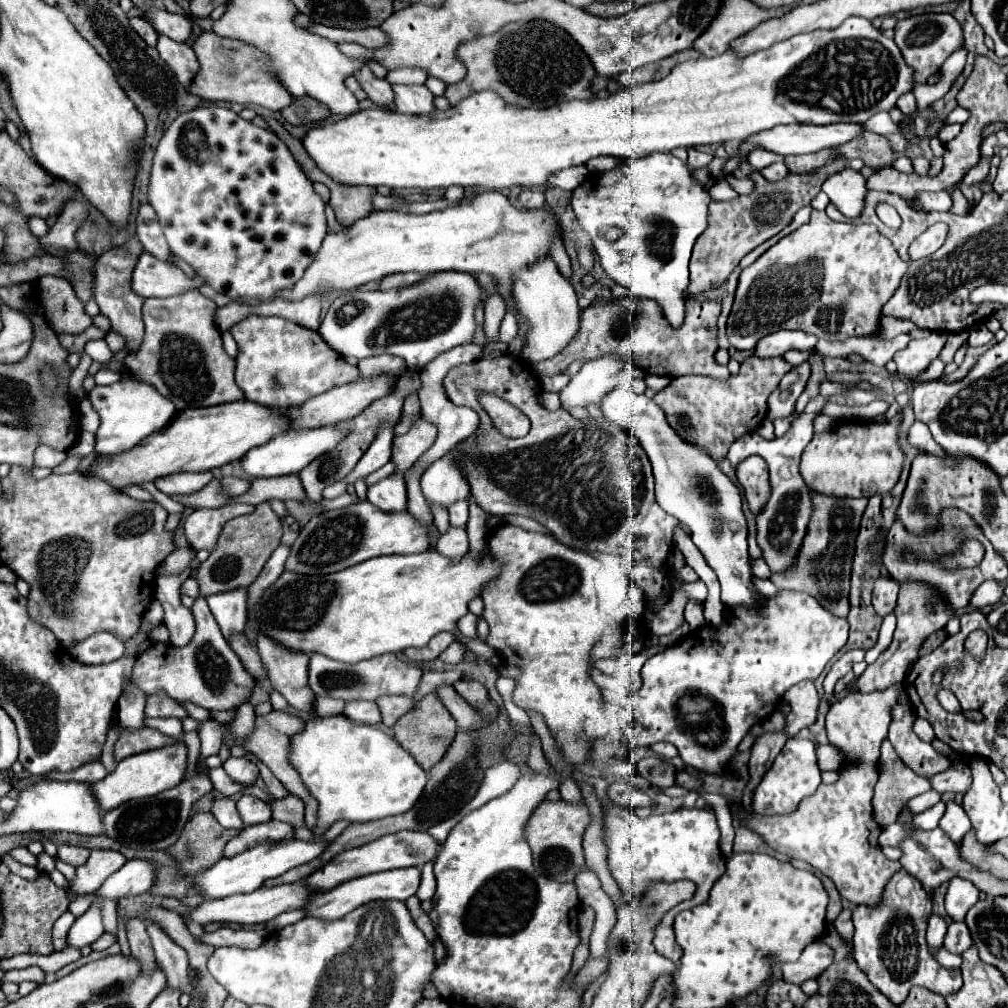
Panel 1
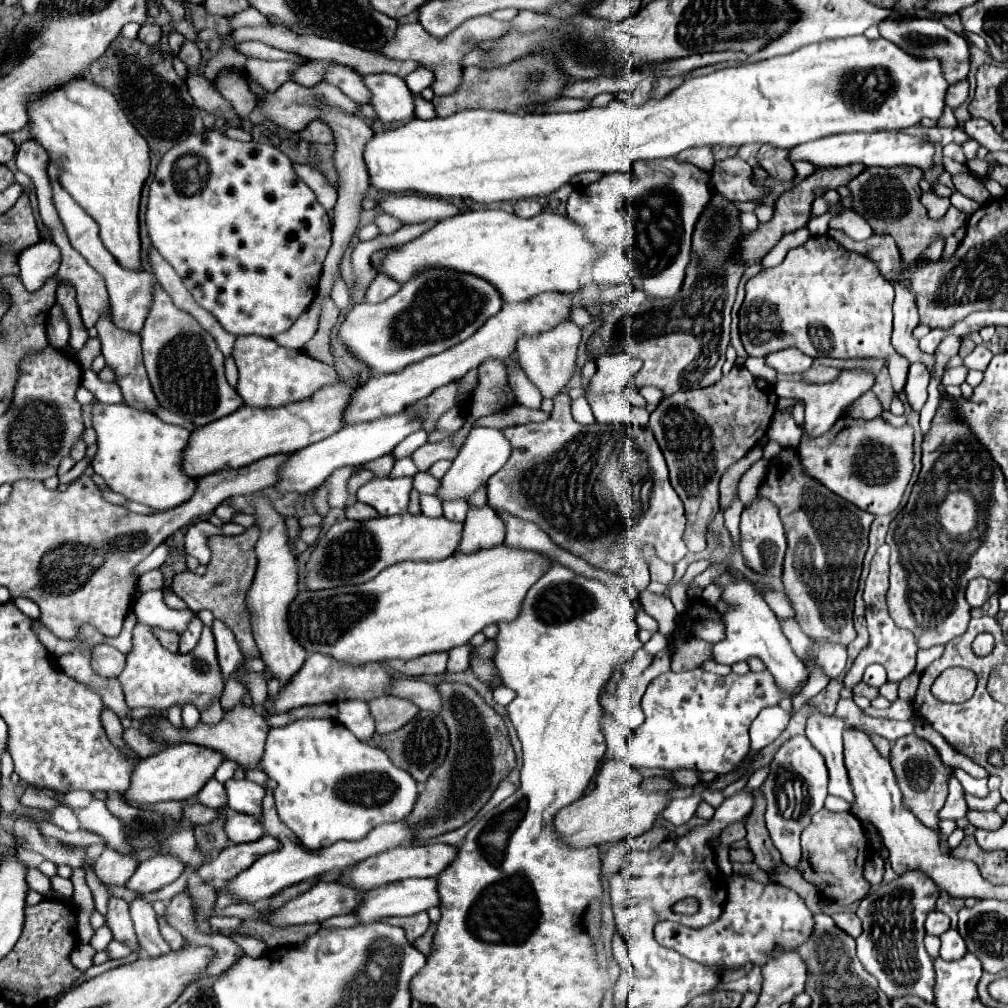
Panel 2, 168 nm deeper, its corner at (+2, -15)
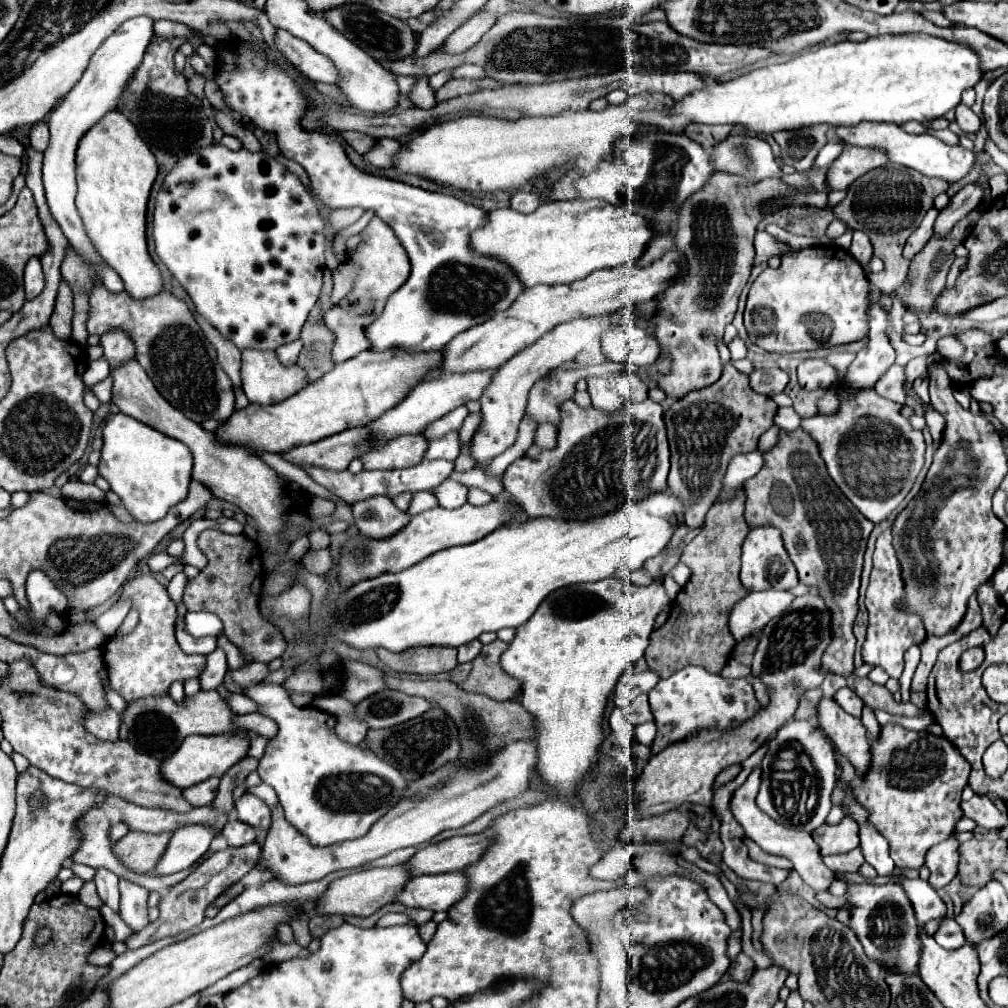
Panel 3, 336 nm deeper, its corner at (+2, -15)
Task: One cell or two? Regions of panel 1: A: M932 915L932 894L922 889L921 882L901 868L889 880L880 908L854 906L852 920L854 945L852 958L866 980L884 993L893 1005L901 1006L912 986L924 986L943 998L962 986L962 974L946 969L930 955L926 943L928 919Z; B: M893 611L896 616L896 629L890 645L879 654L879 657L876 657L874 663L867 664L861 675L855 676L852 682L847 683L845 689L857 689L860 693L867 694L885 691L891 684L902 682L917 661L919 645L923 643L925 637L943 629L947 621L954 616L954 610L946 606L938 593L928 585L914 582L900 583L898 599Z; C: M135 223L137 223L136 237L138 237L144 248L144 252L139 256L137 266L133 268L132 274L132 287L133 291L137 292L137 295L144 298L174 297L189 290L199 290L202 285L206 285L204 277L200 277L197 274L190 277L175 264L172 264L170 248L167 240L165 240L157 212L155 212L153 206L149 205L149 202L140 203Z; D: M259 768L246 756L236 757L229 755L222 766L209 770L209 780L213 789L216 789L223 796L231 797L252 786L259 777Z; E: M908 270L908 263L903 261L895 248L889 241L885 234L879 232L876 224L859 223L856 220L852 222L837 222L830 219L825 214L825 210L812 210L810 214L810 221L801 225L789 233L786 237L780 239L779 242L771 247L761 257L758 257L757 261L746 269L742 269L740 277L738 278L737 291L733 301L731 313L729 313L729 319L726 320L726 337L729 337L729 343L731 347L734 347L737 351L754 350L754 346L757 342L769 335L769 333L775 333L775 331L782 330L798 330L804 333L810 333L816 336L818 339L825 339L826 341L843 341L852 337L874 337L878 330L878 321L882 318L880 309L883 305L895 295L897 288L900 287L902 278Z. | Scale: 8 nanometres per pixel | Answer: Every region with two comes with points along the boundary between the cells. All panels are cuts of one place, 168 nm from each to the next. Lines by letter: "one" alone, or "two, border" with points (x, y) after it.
A: one
B: one
C: two, border (144, 252), (146, 251), (162, 260), (170, 261)
D: two, border (222, 765), (222, 768), (234, 780), (246, 786)
E: one

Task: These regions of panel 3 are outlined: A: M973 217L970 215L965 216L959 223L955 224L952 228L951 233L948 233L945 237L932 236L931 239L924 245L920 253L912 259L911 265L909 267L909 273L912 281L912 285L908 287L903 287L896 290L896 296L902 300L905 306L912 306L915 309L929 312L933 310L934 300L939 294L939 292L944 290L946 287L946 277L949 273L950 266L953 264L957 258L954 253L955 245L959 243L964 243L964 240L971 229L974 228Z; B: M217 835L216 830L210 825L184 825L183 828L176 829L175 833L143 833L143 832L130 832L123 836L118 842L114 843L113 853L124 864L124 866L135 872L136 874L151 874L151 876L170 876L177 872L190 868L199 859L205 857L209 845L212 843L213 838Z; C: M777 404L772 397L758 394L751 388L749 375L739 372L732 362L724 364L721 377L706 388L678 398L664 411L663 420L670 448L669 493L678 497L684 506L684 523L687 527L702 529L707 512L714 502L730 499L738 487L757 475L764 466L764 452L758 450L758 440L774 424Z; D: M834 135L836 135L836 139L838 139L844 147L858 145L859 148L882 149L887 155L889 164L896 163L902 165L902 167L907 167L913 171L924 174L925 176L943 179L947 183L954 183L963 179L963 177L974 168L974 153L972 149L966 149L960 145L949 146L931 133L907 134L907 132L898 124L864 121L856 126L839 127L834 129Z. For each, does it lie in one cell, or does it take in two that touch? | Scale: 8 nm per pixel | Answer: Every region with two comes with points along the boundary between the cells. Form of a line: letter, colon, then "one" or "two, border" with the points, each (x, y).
A: one
B: two, border (172, 833), (161, 857), (148, 872)
C: two, border (757, 449), (741, 453), (728, 464), (722, 487), (717, 496), (719, 499)
D: one

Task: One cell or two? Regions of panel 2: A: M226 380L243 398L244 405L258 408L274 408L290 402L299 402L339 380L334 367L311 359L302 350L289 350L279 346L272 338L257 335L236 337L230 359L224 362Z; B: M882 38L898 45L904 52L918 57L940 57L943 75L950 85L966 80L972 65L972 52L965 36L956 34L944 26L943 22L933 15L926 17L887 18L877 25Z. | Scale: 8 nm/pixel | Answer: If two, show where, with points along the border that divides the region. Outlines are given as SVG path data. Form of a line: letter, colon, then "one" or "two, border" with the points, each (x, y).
A: two, border (231, 357), (237, 368), (236, 388)
B: one

